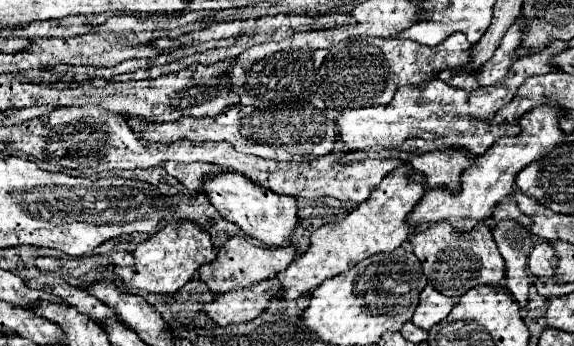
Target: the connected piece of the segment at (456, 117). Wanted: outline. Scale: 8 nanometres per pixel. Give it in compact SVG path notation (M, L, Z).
M547 47L545 51L521 57L513 61L509 73L501 83L479 87L471 93L467 93L465 89L453 89L439 79L431 79L429 83L419 87L399 87L395 91L395 97L387 105L341 111L337 117L339 137L351 151L361 151L371 145L401 145L409 137L421 137L427 141L439 141L443 145L469 149L469 153L473 153L475 157L483 155L499 137L519 133L519 125L493 125L485 121L491 119L501 107L505 107L515 97L515 91L527 77L537 73L551 73L555 67L549 65L549 59L557 53L557 49Z

